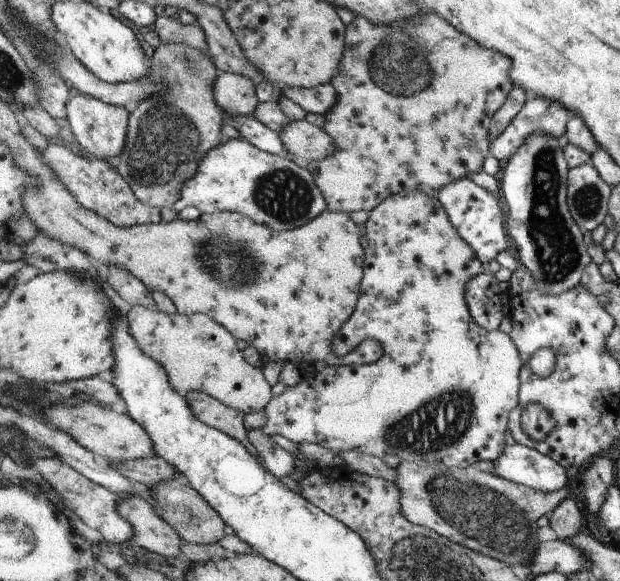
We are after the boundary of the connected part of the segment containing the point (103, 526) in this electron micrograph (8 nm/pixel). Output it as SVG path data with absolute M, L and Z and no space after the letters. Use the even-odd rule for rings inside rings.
M59 456L35 459L31 461L30 467L34 467L42 474L44 484L52 489L56 498L61 498L66 502L75 517L79 517L87 526L101 532L105 540L115 544L133 538L133 524L121 516L118 509L118 504L126 499L125 496L109 487L93 482Z

